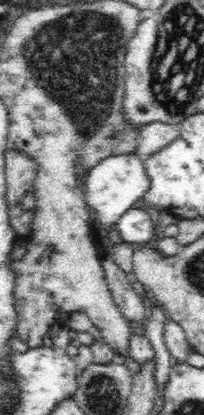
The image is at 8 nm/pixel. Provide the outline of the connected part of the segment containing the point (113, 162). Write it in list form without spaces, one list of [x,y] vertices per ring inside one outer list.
[[[115,155],[107,157],[91,169],[86,177],[86,192],[84,193],[86,205],[99,225],[109,235],[116,229],[117,221],[139,200],[148,188],[147,174],[144,172],[142,158],[134,155]]]

